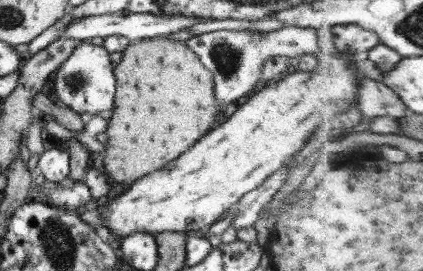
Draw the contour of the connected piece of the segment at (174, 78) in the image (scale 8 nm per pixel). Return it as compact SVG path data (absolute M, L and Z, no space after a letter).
M164 37L159 38L145 38L129 43L125 49L121 52L120 61L118 64L113 66L113 73L115 76L115 91L113 100L112 112L107 115L107 127L104 132L107 136L107 142L103 145L105 156L103 156L103 168L106 172L109 181L107 183L113 187L115 184L120 183L131 183L161 167L165 166L166 163L173 161L176 157L179 157L184 151L187 151L202 135L205 135L211 128L217 125L217 120L225 112L219 109L218 103L213 97L213 82L210 71L207 71L199 58L193 51L189 49L188 45L184 44L184 41L167 39Z

